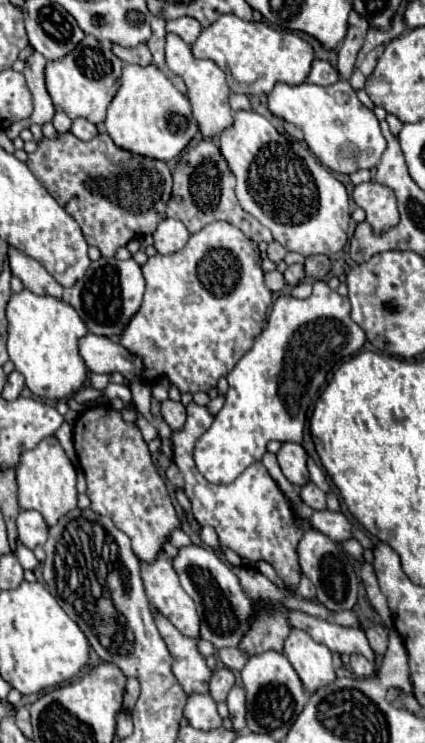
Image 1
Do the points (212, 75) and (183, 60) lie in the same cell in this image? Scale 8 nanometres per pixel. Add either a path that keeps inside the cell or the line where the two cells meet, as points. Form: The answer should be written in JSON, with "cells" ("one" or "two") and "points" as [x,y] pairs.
{"cells":"one","points":[[213,80]]}

